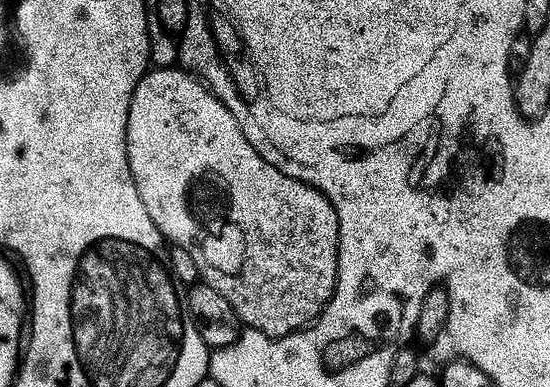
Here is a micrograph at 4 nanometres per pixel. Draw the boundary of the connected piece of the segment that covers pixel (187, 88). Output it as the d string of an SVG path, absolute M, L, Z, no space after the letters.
M179 67L159 69L156 73L155 70L148 72L131 99L131 114L127 124L127 158L131 160L131 174L135 177L135 186L145 203L145 211L149 211L159 232L172 246L184 248L193 255L200 278L230 303L246 328L256 329L267 337L278 339L288 337L290 333L298 333L322 317L323 310L335 294L335 284L339 282L339 217L335 213L335 206L318 189L294 176L277 171L268 161L263 160L245 139L238 119L228 111L224 102L211 93L202 80Z

